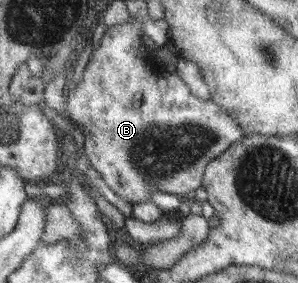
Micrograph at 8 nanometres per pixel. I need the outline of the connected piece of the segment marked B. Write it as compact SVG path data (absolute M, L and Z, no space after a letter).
M132 17L130 21L118 23L115 27L107 29L101 39L101 44L92 53L91 60L88 61L81 82L75 88L70 86L69 96L66 99L67 116L80 128L81 133L84 135L85 146L83 150L85 150L87 160L91 161L91 165L99 172L102 179L106 181L107 186L111 187L111 190L115 191L119 197L127 199L132 205L134 203L147 202L153 191L173 193L173 195L179 197L191 193L191 191L195 192L199 187L202 187L202 179L205 177L206 167L218 158L219 155L222 155L223 152L235 145L235 143L239 143L241 139L247 137L247 134L239 127L238 121L225 108L219 107L219 104L216 104L211 98L205 101L205 99L195 97L189 91L189 87L185 85L185 81L181 81L181 77L176 72L169 70L165 71L165 73L163 71L155 71L157 61L147 61L149 51L141 43L141 28L143 28L142 23L138 21L138 17Z

